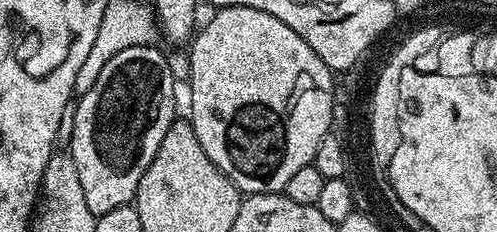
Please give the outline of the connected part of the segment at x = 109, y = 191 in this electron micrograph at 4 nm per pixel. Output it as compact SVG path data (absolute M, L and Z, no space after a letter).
M157 45L133 46L124 48L100 68L100 76L96 76L96 84L88 88L77 99L75 108L75 128L68 145L68 153L75 161L76 171L80 174L80 185L84 188L84 199L88 208L96 216L104 212L112 212L112 208L120 208L133 203L138 185L152 164L152 156L156 156L156 148L160 148L160 140L168 132L168 128L176 120L174 114L174 86L176 80L172 76L169 57L158 51Z

